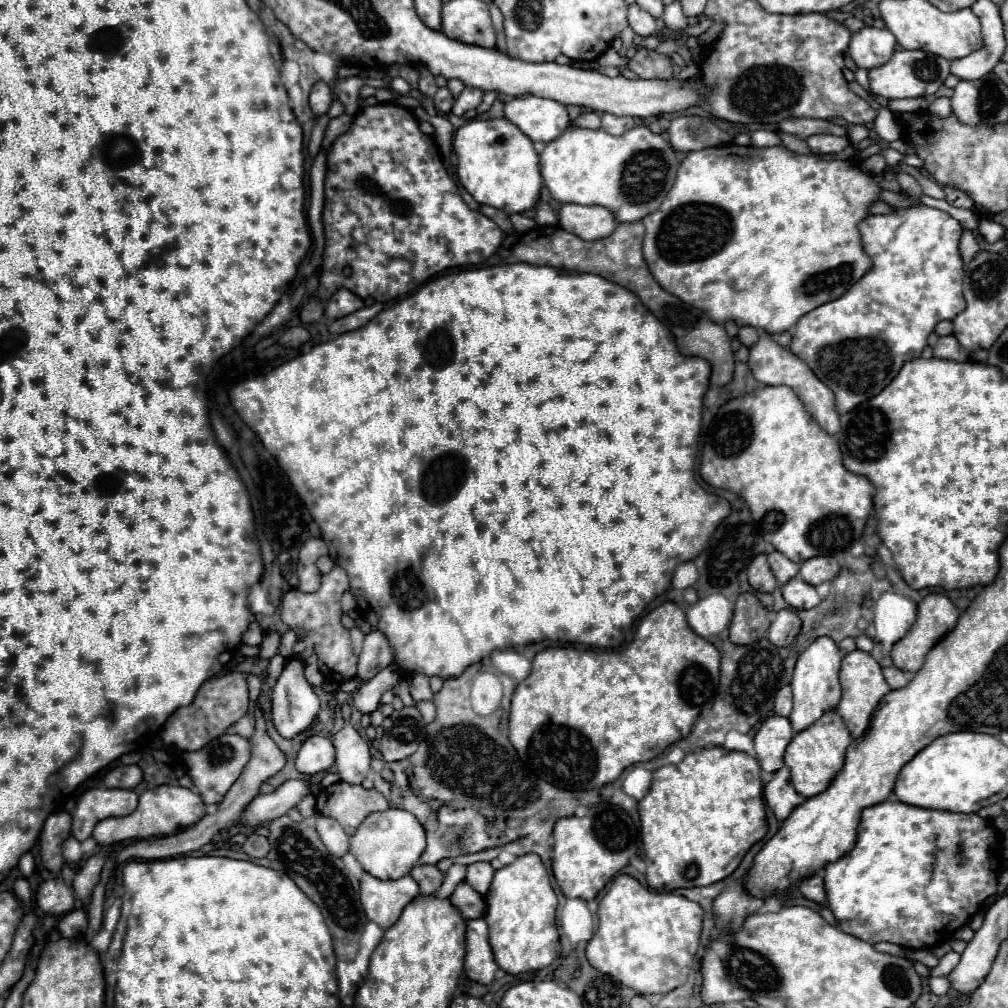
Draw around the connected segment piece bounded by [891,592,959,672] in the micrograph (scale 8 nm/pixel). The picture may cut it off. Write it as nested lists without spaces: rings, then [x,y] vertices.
[[[933,592],[933,594],[927,594],[919,604],[919,616],[915,620],[915,624],[911,626],[911,630],[899,640],[893,644],[893,650],[891,650],[891,658],[893,658],[893,664],[905,672],[917,672],[921,666],[923,666],[923,660],[927,656],[927,652],[949,632],[955,628],[957,624],[957,618],[959,618],[959,610],[955,608],[955,604],[945,596],[945,594],[939,594],[939,592]]]

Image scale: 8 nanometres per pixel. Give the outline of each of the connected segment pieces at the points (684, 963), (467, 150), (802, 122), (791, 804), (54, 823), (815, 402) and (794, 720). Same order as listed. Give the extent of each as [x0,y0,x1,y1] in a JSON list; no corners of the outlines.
[[587,874,703,994],[453,120,543,214],[779,118,847,138],[765,766,803,820],[39,812,71,872],[749,334,839,434],[789,636,843,732]]

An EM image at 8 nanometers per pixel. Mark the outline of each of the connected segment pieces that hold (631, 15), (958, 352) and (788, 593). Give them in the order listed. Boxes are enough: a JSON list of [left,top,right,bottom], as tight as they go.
[[627,4,657,38],[933,334,969,362],[781,576,821,610]]

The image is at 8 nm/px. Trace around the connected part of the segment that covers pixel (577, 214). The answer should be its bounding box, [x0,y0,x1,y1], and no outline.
[559,204,617,240]

